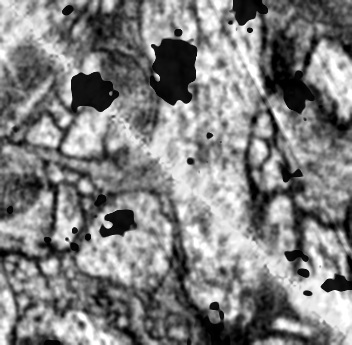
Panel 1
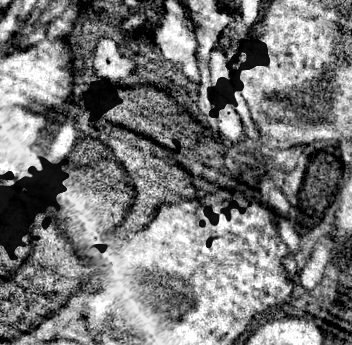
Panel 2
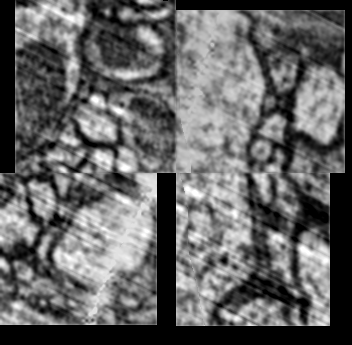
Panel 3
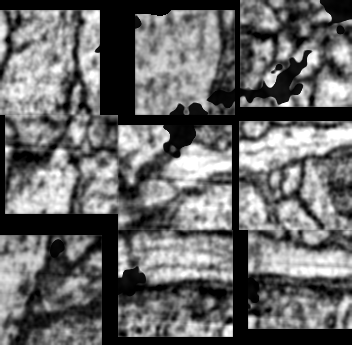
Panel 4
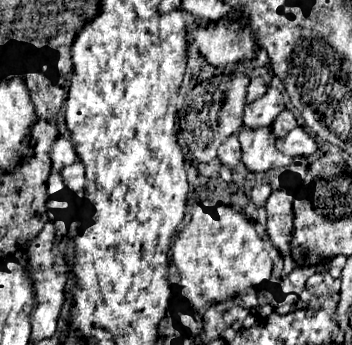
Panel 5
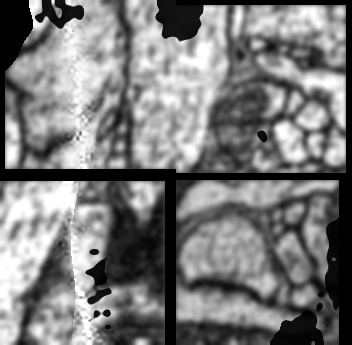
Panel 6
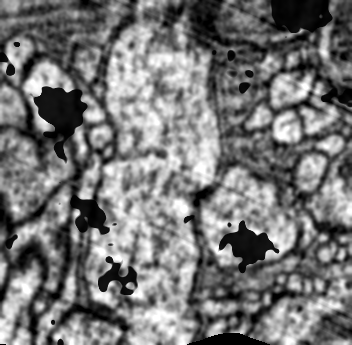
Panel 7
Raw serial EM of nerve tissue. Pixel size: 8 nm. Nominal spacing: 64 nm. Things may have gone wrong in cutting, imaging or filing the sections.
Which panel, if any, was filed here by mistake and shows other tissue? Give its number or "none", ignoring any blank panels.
2

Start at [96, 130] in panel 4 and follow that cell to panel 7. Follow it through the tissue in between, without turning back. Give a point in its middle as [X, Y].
[98, 138]

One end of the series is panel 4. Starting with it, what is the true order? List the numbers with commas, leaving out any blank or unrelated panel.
4, 6, 1, 5, 3, 7

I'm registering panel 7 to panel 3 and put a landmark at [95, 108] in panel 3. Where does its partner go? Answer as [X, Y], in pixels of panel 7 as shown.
[297, 64]

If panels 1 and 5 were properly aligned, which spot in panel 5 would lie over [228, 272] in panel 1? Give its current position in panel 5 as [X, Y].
[121, 284]

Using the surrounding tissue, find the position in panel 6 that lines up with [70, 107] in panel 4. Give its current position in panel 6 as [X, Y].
[115, 114]

